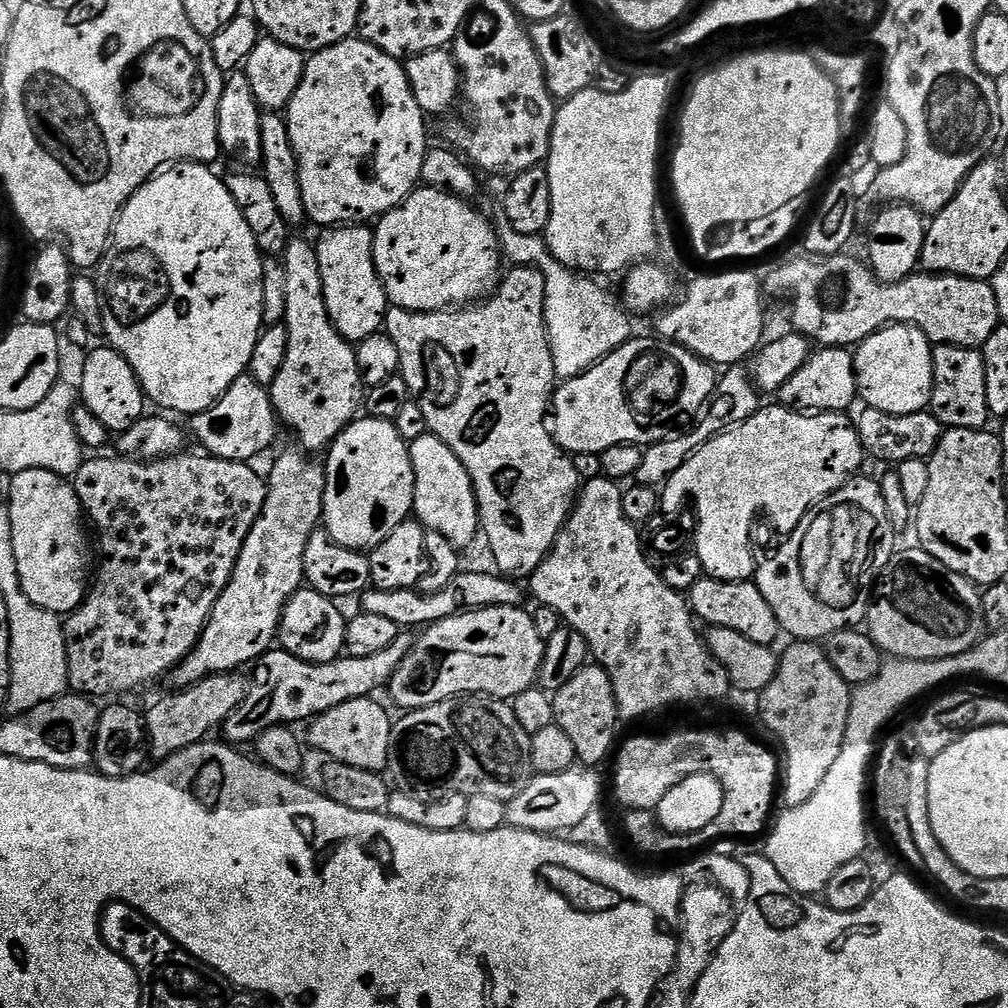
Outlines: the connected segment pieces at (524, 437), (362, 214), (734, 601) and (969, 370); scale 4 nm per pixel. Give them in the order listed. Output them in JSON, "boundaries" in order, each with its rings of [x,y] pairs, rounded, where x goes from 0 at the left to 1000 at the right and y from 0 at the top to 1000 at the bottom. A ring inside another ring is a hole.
{"boundaries":[[[[508,264],[503,267],[502,273],[497,277],[495,286],[479,300],[469,301],[467,304],[457,305],[455,308],[441,308],[438,310],[405,310],[402,306],[386,305],[381,313],[380,328],[395,343],[395,355],[397,356],[396,372],[400,373],[406,390],[417,401],[419,409],[425,420],[425,429],[434,433],[462,462],[462,466],[468,475],[470,490],[476,507],[476,523],[479,535],[484,535],[484,544],[488,547],[488,556],[491,566],[495,570],[503,571],[513,577],[521,573],[527,573],[530,565],[544,552],[544,548],[552,540],[554,530],[563,517],[563,509],[567,507],[572,491],[577,483],[577,477],[573,466],[569,466],[567,452],[555,444],[552,434],[548,432],[542,418],[546,413],[548,391],[554,384],[554,374],[550,367],[550,355],[546,351],[546,339],[544,338],[544,320],[540,314],[542,308],[542,276],[527,264]]],[[[346,38],[326,48],[320,48],[317,52],[309,53],[302,65],[300,81],[296,85],[296,89],[292,89],[292,97],[286,102],[284,118],[288,129],[290,148],[296,157],[296,173],[300,181],[300,200],[304,204],[304,215],[307,219],[311,218],[313,222],[321,222],[317,224],[364,223],[366,220],[383,213],[384,210],[390,210],[395,203],[400,202],[413,189],[418,182],[419,161],[427,146],[425,131],[421,128],[423,112],[417,108],[411,97],[409,82],[405,79],[404,66],[398,61],[387,58],[387,54],[375,50],[375,46],[371,46],[367,42],[356,38]]],[[[695,573],[693,577],[681,588],[681,594],[691,616],[708,623],[732,625],[732,629],[744,633],[744,637],[752,637],[763,641],[769,640],[769,635],[776,631],[776,624],[768,605],[764,605],[764,597],[756,593],[756,585],[746,575],[736,577],[716,577]]],[[[930,341],[925,347],[925,399],[923,408],[938,426],[981,424],[978,399],[978,363],[975,348],[945,341]]]]}

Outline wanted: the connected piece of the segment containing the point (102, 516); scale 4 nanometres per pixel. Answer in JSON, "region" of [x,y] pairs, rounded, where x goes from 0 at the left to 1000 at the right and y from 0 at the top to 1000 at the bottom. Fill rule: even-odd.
{"region":[[[99,450],[96,456],[91,454],[84,455],[83,459],[79,461],[79,465],[75,468],[73,473],[73,483],[77,494],[79,495],[79,503],[83,505],[84,513],[95,523],[95,532],[99,535],[99,552],[103,557],[99,560],[99,564],[94,564],[93,574],[90,576],[89,582],[84,590],[83,596],[74,603],[73,606],[66,608],[65,614],[63,616],[63,621],[63,636],[65,637],[65,653],[67,654],[67,683],[72,688],[86,690],[88,692],[96,692],[95,690],[115,690],[111,692],[123,692],[126,687],[131,687],[134,683],[143,683],[146,679],[151,679],[154,675],[159,675],[168,670],[171,664],[176,663],[185,652],[192,645],[192,641],[198,635],[198,631],[202,628],[202,621],[206,617],[206,611],[209,610],[212,605],[212,601],[216,597],[218,590],[224,585],[226,578],[228,577],[230,570],[232,569],[232,563],[236,558],[236,554],[240,550],[240,544],[244,538],[244,534],[250,526],[252,526],[252,520],[256,518],[256,514],[260,510],[260,504],[264,498],[264,490],[266,489],[266,482],[261,471],[258,472],[250,465],[249,459],[240,456],[217,456],[215,452],[208,452],[205,450],[197,450],[198,452],[187,452],[188,450],[180,450],[177,452],[166,452],[163,456],[148,456],[146,458],[138,454],[118,454],[114,456],[111,452],[103,452],[107,450]]]}

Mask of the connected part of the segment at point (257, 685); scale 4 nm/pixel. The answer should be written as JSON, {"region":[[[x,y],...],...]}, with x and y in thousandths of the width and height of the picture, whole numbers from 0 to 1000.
{"region":[[[399,629],[383,645],[367,649],[367,653],[351,653],[344,649],[326,659],[309,659],[297,655],[284,645],[267,645],[253,660],[254,668],[248,671],[246,688],[234,705],[220,719],[221,733],[234,740],[249,739],[255,730],[266,722],[293,719],[293,714],[306,716],[314,708],[331,704],[339,696],[368,691],[377,682],[388,680],[395,661],[407,649],[411,638],[408,630]]]}

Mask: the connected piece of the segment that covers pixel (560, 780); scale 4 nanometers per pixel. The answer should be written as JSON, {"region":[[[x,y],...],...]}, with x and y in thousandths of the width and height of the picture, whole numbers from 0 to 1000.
{"region":[[[570,758],[554,768],[531,769],[522,784],[503,797],[503,818],[540,828],[566,824],[592,803],[595,774],[588,766],[582,759]]]}

